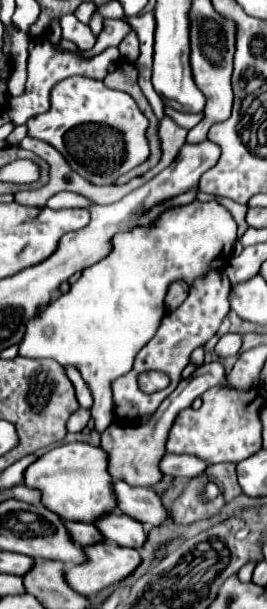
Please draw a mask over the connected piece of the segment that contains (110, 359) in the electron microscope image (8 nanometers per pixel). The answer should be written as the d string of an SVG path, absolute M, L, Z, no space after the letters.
M192 201L190 205L176 207L170 211L164 211L160 221L152 227L138 227L128 233L116 235L112 245L112 253L104 257L100 263L94 263L92 267L82 271L82 277L70 287L68 293L54 299L42 315L32 319L26 327L26 335L20 343L18 355L30 357L30 359L54 359L60 365L74 365L80 369L82 377L86 379L86 385L90 387L90 393L94 395L92 405L92 419L96 421L96 429L102 433L112 421L112 383L114 379L126 375L132 365L138 351L156 335L162 317L166 315L164 297L168 291L168 285L176 279L186 281L192 285L192 281L200 275L204 275L212 267L224 269L228 265L228 259L232 255L232 243L236 243L238 223L234 217L216 201Z

